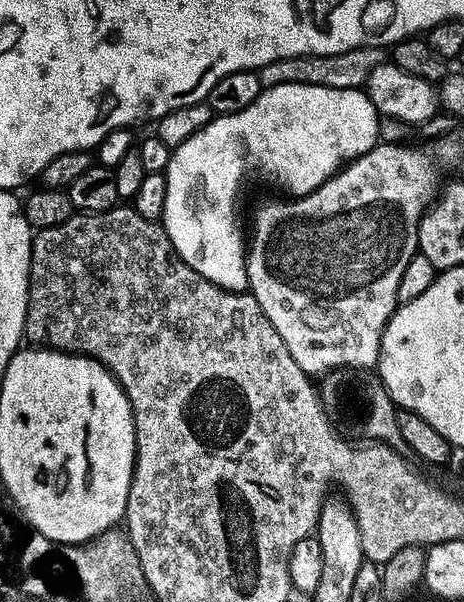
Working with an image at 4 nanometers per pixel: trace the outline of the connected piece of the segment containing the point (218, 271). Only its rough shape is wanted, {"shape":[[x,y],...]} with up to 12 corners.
{"shape":[[283,84],[167,170],[162,227],[248,292],[248,176],[314,194],[381,143],[367,91]]}

